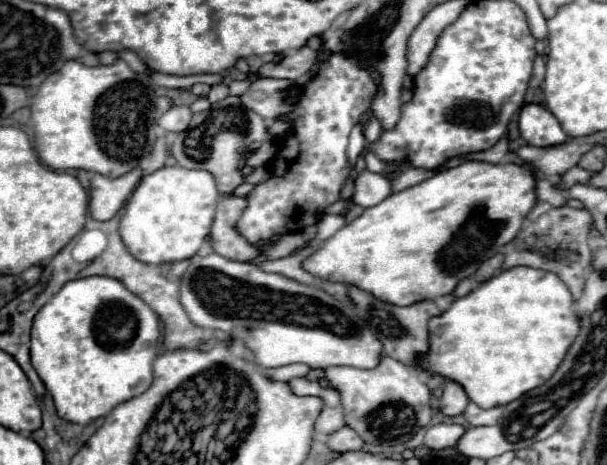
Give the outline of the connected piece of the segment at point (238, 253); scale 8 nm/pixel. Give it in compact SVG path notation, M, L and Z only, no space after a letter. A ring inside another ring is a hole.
M225 193L217 205L217 215L211 227L213 251L233 261L253 261L259 255L263 255L265 245L283 239L283 235L275 235L269 241L247 243L247 239L241 233L237 233L237 221L245 211L245 207L247 207L247 197Z

